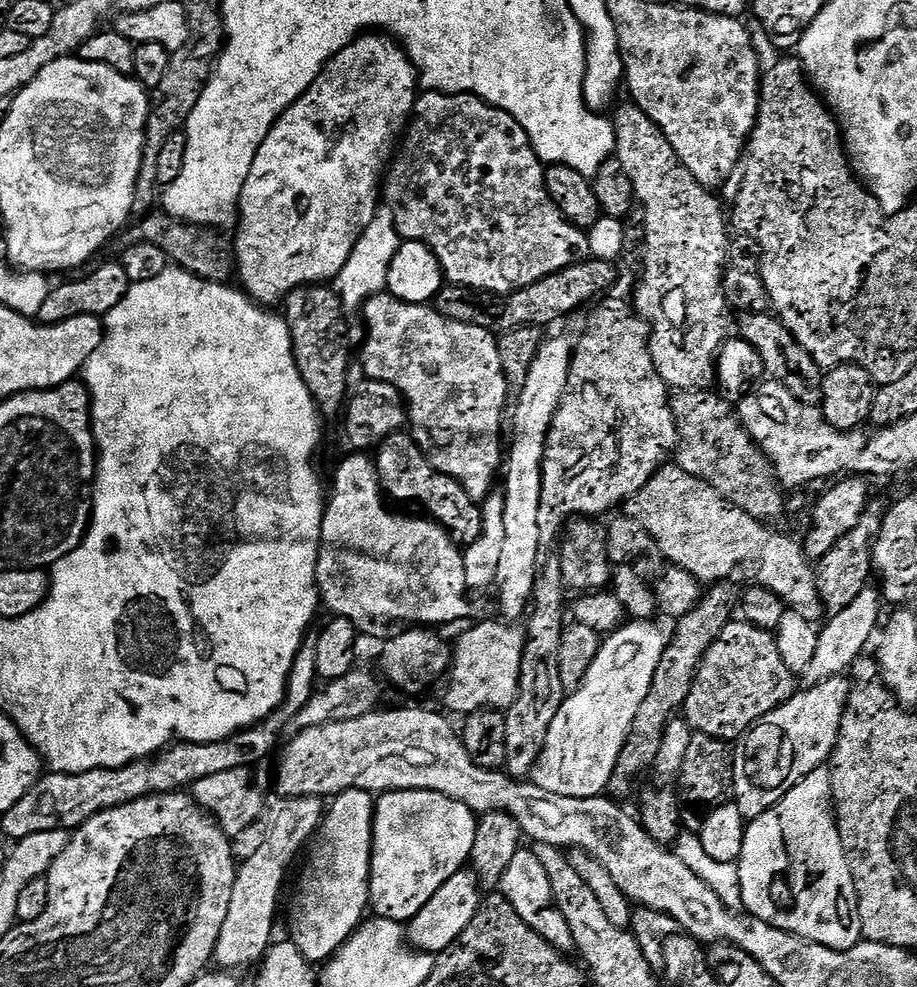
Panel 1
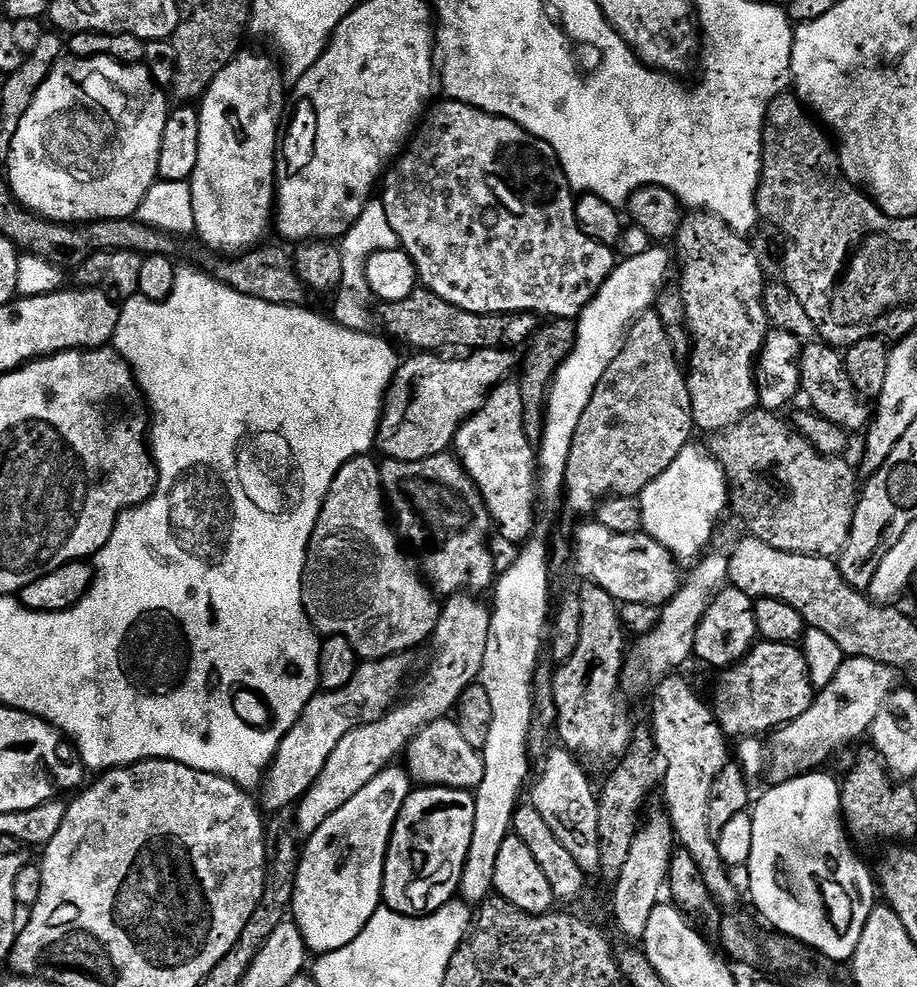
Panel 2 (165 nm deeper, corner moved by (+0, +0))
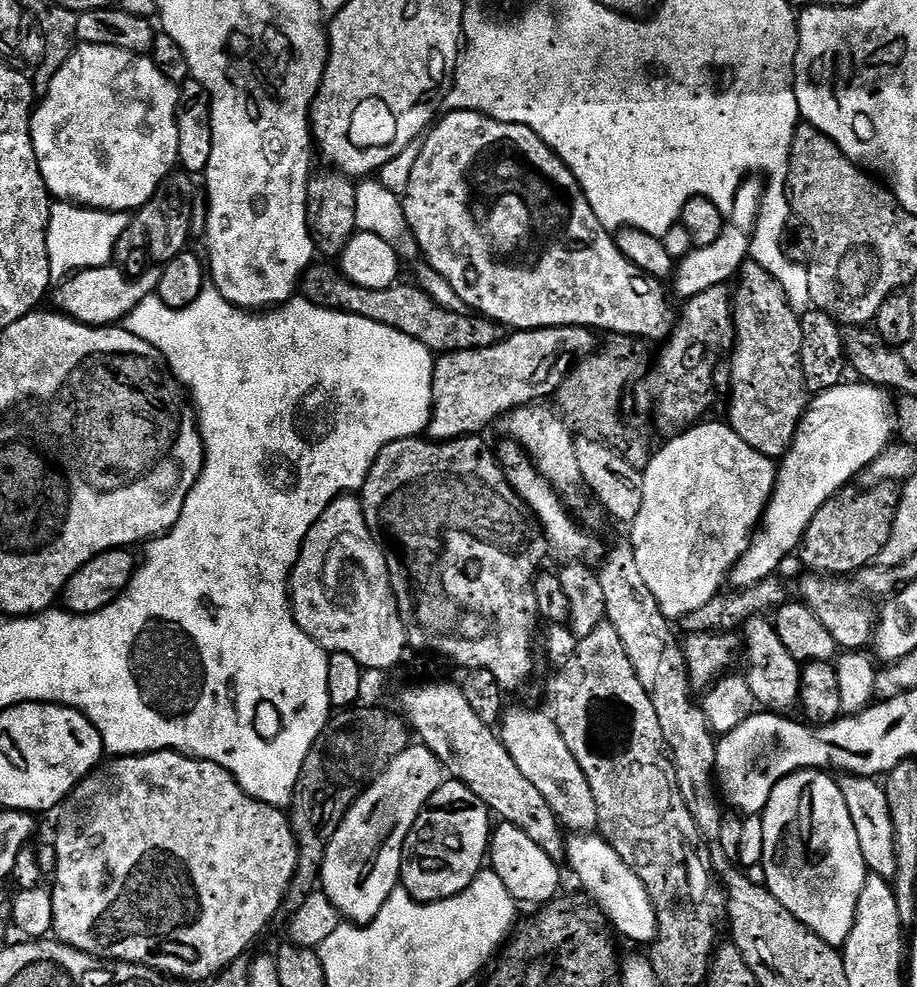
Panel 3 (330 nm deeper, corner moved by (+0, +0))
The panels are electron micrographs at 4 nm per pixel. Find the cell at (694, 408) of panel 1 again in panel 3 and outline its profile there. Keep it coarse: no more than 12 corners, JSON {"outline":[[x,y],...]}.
{"outline":[[880,493],[833,498],[798,549],[808,570],[867,569],[896,509]]}

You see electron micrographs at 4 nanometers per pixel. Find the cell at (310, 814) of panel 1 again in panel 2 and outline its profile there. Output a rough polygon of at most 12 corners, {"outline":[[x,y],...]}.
{"outline":[[443,601],[420,693],[350,730],[295,805],[312,836],[479,681],[492,616]]}

